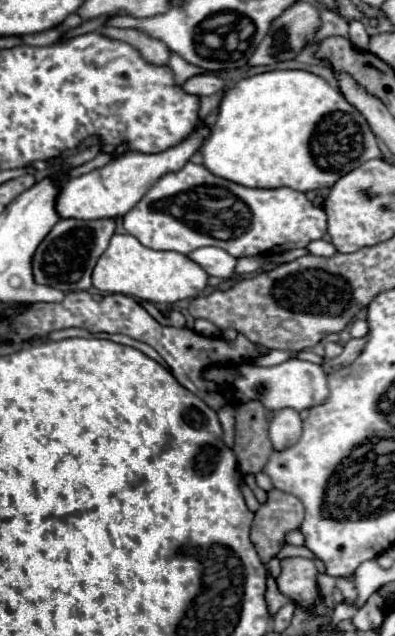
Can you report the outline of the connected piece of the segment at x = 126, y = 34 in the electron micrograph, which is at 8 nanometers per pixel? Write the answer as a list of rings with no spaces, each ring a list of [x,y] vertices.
[[[106,24],[102,26],[102,34],[108,38],[116,38],[116,40],[132,44],[152,64],[168,64],[168,58],[172,54],[164,42],[150,38],[148,34],[142,34],[140,30],[122,30],[122,28]]]

